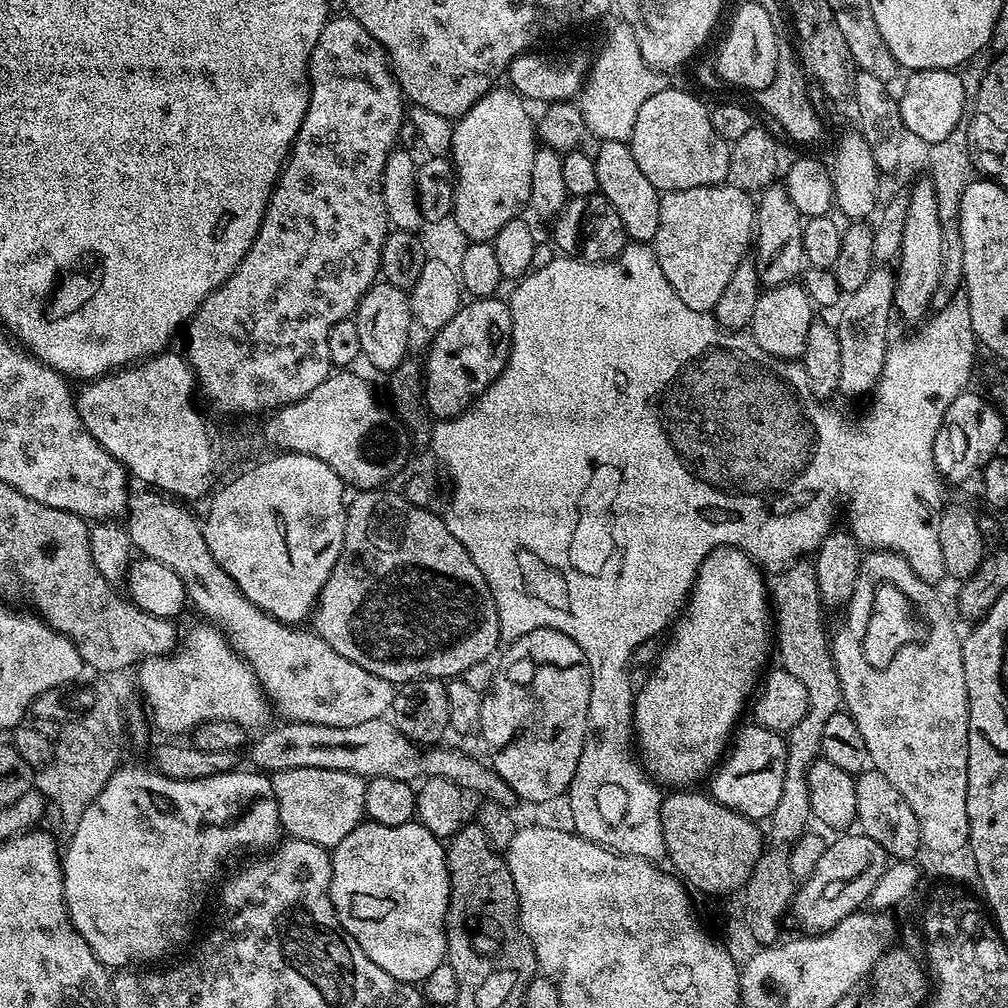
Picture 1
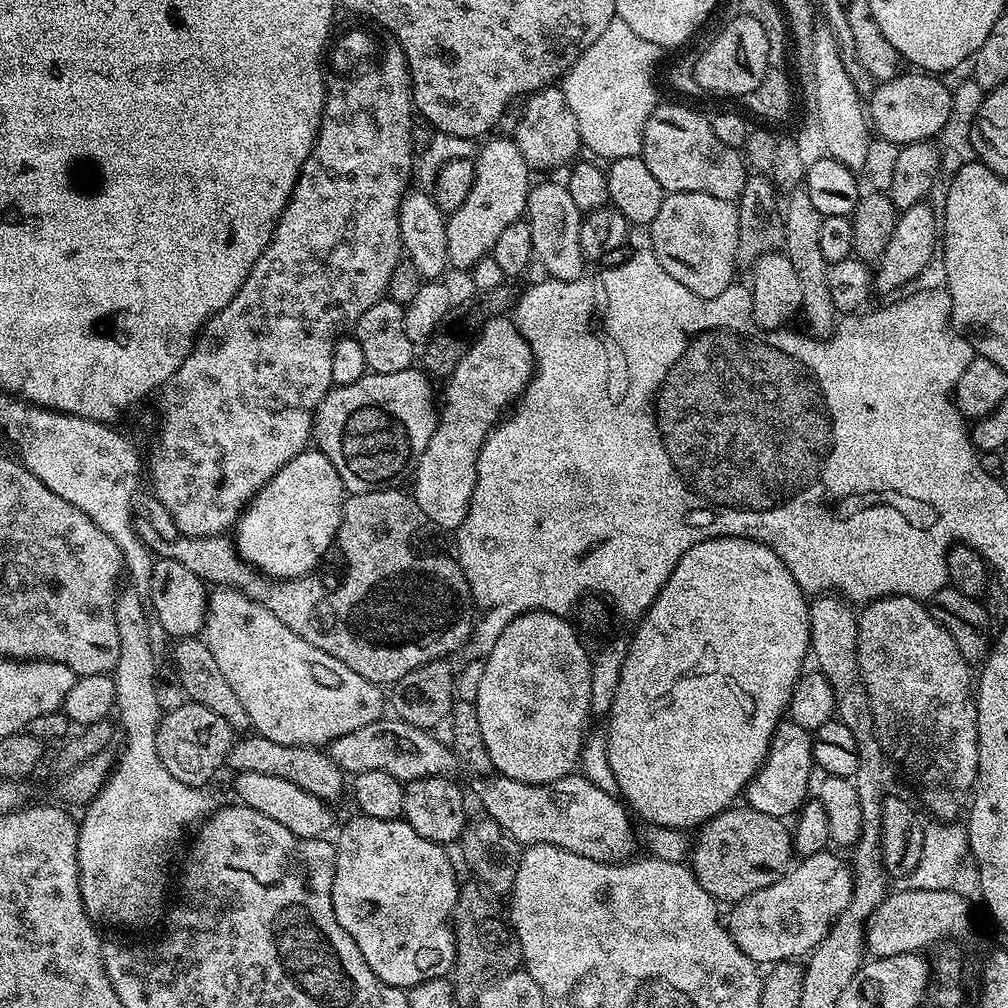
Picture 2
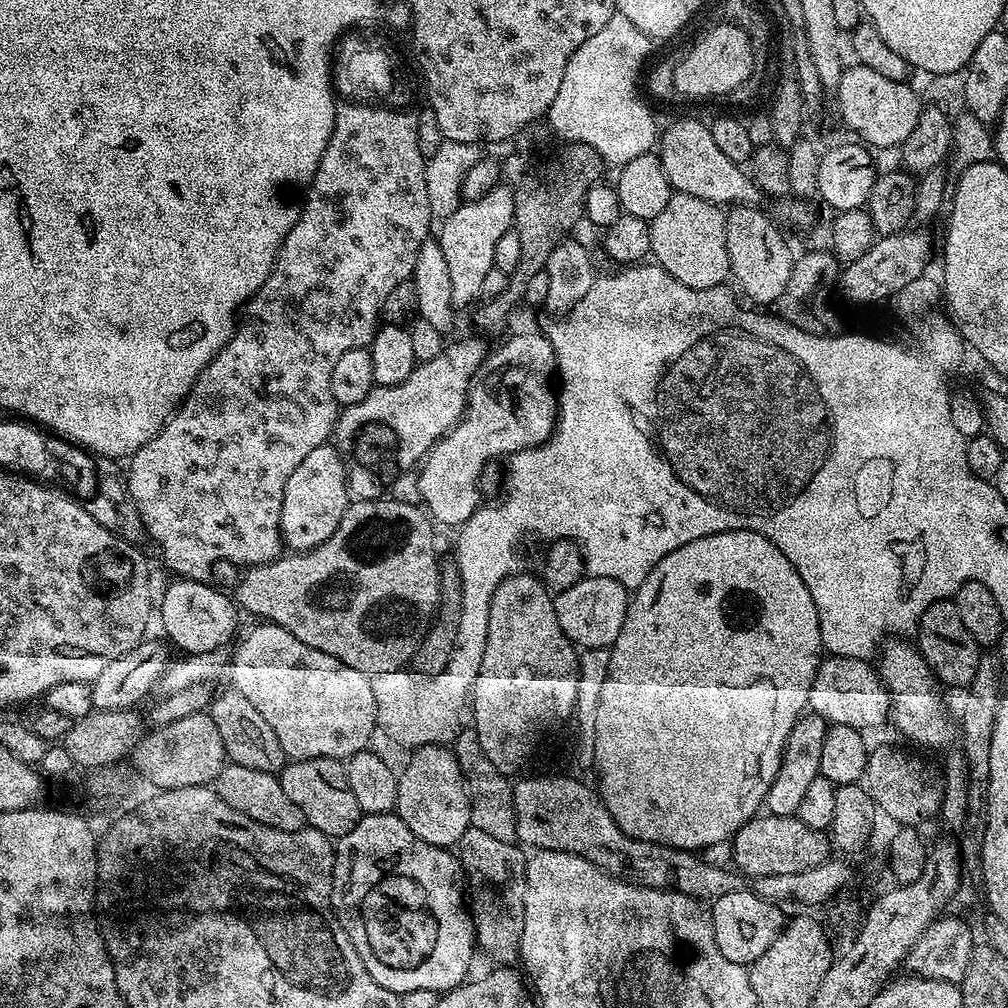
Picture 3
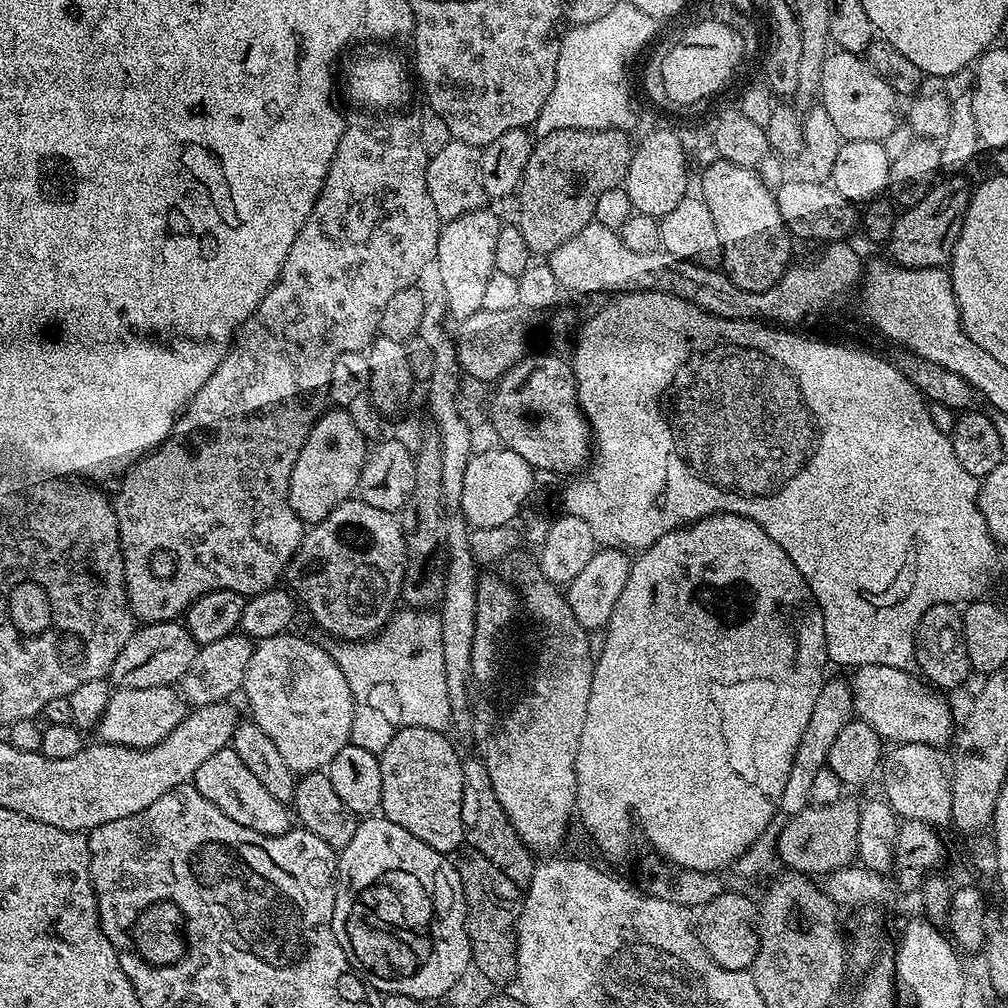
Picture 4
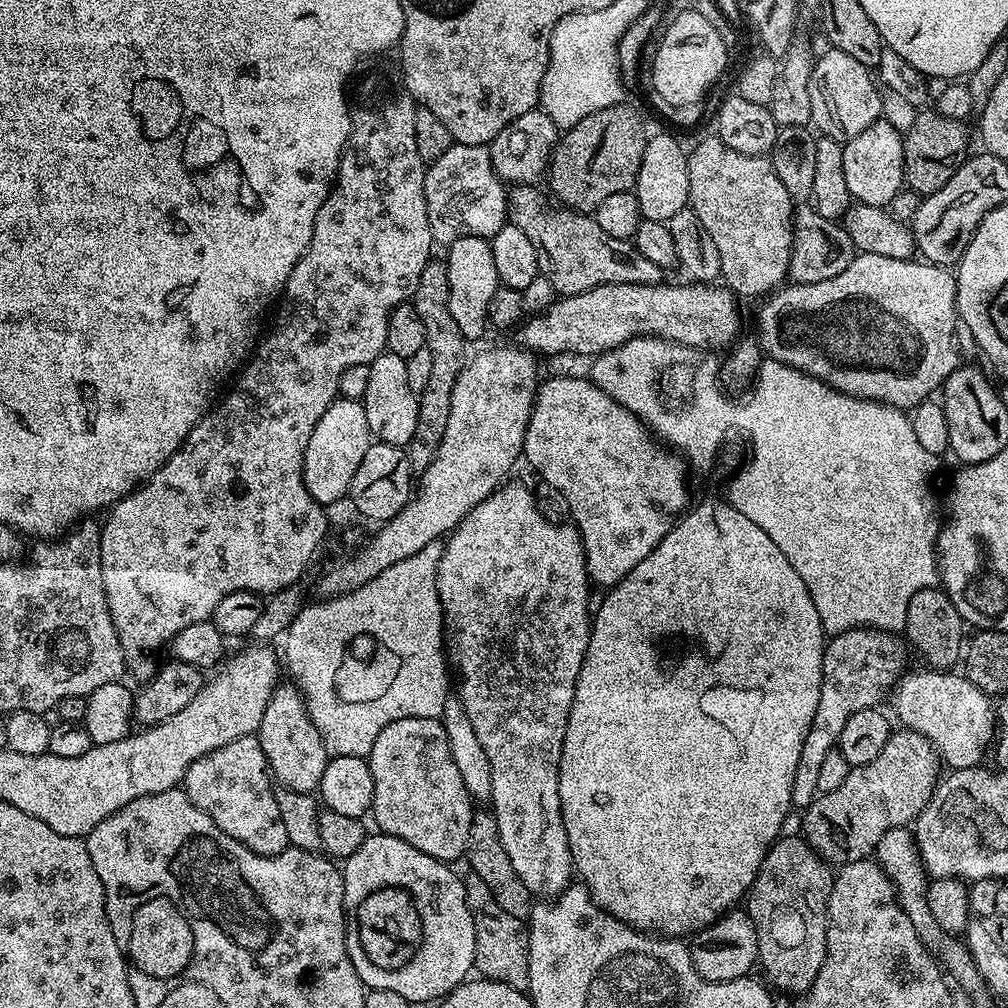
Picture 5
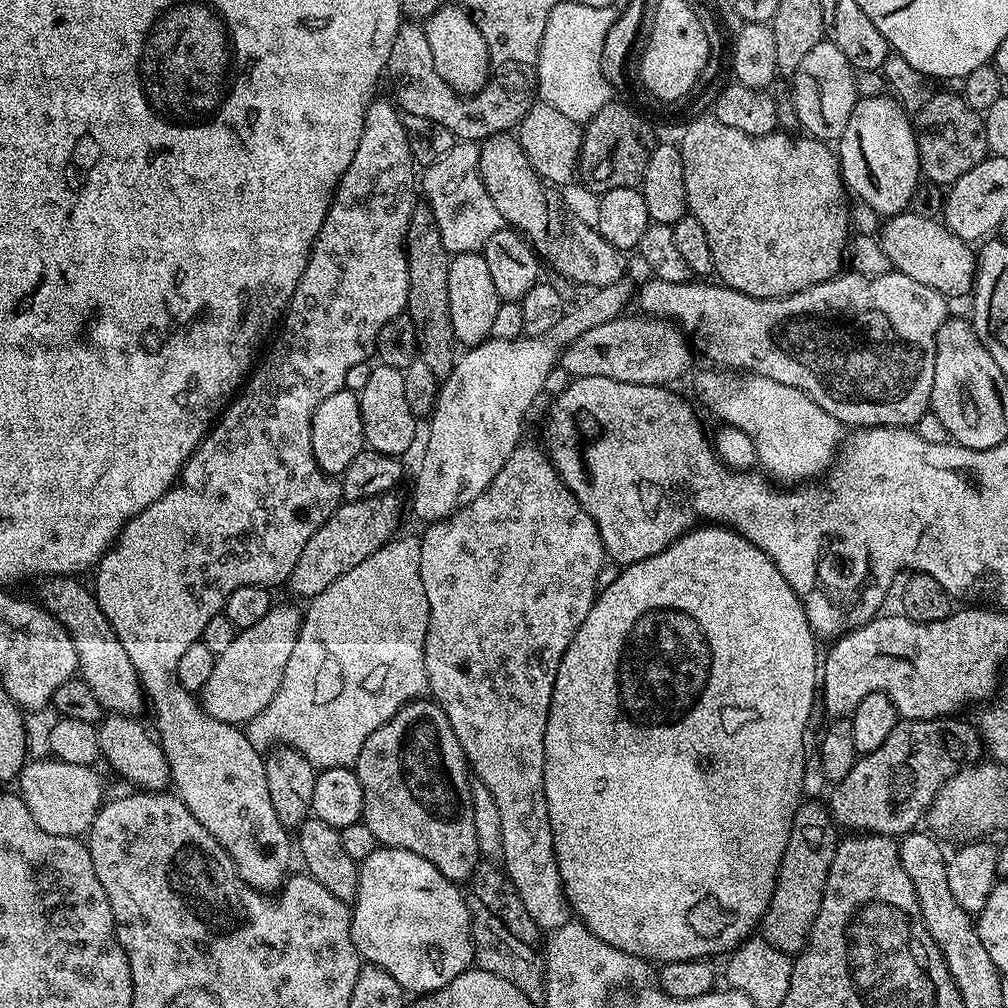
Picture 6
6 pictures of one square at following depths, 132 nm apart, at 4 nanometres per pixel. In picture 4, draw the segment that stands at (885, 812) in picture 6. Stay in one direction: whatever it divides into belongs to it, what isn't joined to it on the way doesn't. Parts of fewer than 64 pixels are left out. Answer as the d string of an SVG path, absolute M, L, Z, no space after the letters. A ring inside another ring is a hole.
M848 799L830 802L830 806L812 804L788 818L786 830L782 830L776 847L779 863L784 863L785 869L802 872L813 878L823 878L829 872L849 867L857 859L860 804Z

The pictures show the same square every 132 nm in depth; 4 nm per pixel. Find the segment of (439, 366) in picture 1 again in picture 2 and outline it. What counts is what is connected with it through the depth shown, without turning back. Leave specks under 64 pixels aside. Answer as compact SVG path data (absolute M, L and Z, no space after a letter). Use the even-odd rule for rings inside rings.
M507 315L496 316L486 326L480 329L479 336L472 341L471 346L462 354L462 362L454 366L452 375L447 377L444 388L444 400L438 404L438 419L436 429L422 450L422 458L418 458L418 466L411 481L411 495L420 508L420 515L425 521L437 524L440 528L455 530L466 518L468 503L474 494L476 481L476 463L482 446L488 441L488 435L500 423L502 417L519 401L520 395L533 378L536 371L536 356L528 345L526 337L516 329L515 319Z

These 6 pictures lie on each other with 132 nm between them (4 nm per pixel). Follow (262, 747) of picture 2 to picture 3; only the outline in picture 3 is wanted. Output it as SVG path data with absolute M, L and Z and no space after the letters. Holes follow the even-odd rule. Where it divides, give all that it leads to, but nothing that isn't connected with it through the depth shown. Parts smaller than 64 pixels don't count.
M334 758L289 759L278 773L278 779L286 798L302 810L307 827L318 830L326 837L339 838L350 834L362 815L354 794L350 791L350 782L341 761Z

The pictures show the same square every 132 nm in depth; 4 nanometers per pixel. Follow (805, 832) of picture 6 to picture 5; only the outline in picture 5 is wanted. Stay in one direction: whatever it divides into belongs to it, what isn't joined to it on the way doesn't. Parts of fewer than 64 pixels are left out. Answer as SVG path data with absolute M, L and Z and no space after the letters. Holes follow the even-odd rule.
M781 836L768 849L752 887L748 890L746 911L754 922L754 930L758 934L759 967L761 969L764 967L769 980L767 983L777 993L780 991L803 994L810 991L814 978L818 978L818 970L822 970L822 962L826 958L828 899L833 879L834 872L828 861L821 858L800 836Z

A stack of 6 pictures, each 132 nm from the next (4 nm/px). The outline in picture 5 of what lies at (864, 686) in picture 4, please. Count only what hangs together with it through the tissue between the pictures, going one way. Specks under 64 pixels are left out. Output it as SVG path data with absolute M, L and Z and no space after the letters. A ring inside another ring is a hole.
M924 670L928 672L914 672L910 676L905 675L903 679L895 685L894 691L891 693L890 701L892 700L892 708L896 711L896 716L901 721L899 722L903 727L914 730L918 734L922 734L922 738L926 738L930 741L936 748L936 754L940 757L941 761L949 769L955 770L958 768L974 768L981 763L980 760L984 756L984 751L989 751L990 745L994 740L994 733L996 731L996 709L994 707L993 701L984 693L982 690L978 690L978 686L974 686L968 680L968 677L961 674L956 670Z

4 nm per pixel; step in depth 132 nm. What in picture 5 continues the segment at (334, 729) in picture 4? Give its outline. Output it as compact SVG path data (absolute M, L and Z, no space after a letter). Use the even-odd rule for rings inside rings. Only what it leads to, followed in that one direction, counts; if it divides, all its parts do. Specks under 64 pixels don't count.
M277 683L276 689L272 691L272 697L266 706L266 714L262 714L258 739L273 781L281 788L312 794L320 787L322 774L330 757L324 740L318 734L308 708L304 705L300 689L295 683L284 683Z

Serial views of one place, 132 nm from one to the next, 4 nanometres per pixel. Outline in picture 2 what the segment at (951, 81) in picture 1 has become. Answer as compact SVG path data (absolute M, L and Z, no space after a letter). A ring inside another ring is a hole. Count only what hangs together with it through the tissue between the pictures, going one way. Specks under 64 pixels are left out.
M908 70L898 78L877 83L866 104L875 135L901 146L939 137L950 116L952 104L949 85L944 85L940 80L943 79L936 74Z

